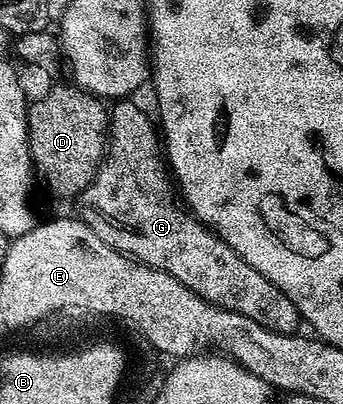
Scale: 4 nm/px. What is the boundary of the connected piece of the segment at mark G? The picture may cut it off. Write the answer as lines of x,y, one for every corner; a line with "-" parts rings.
120,99
113,104
116,106
111,106
106,152
94,179
75,202
80,220
87,223
98,239
125,257
174,275
178,283
190,287
190,291
219,309
246,315
246,319
254,319
275,333
295,334
302,318
294,303
178,200
162,152
161,134
153,118
151,121
134,102

